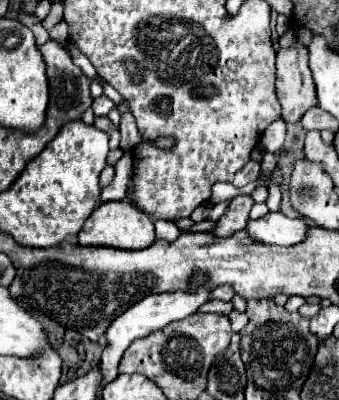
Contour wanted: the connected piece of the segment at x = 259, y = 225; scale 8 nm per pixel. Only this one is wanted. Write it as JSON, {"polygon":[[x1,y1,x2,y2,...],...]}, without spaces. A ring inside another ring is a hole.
{"polygon":[[267,213,257,221,249,221,245,231,253,241,265,245,281,245,291,247,307,237,309,225,305,219,289,219,283,213]]}

